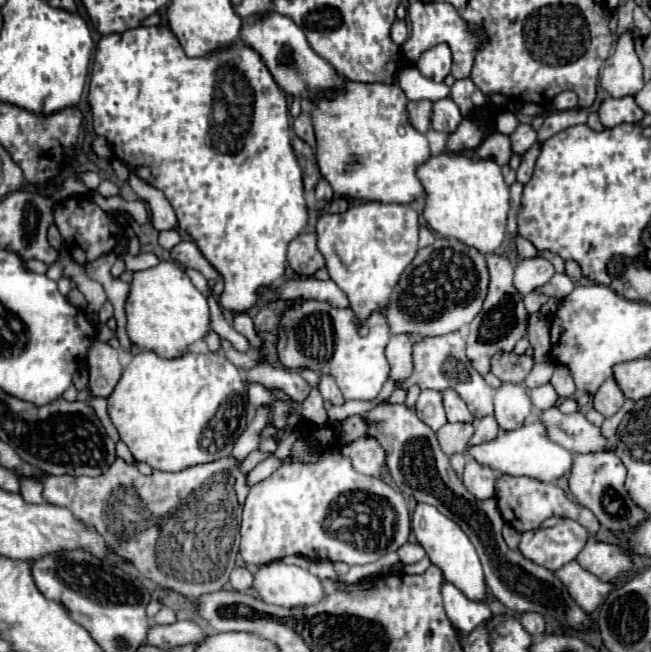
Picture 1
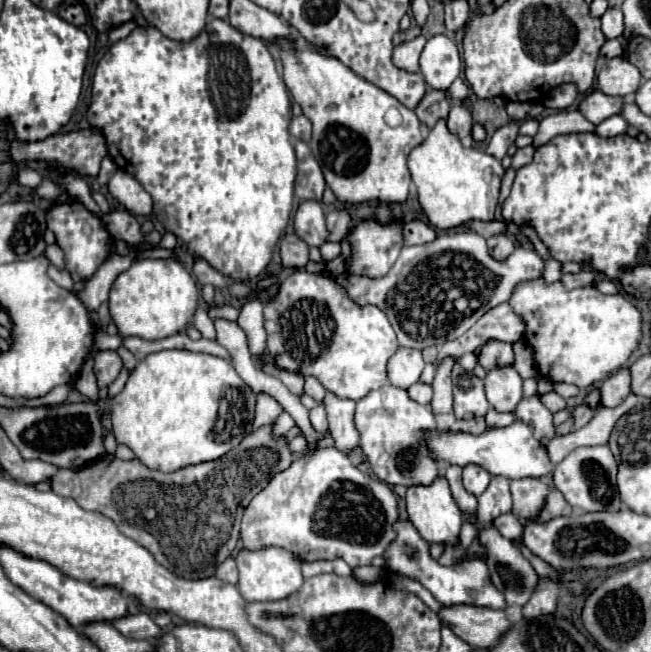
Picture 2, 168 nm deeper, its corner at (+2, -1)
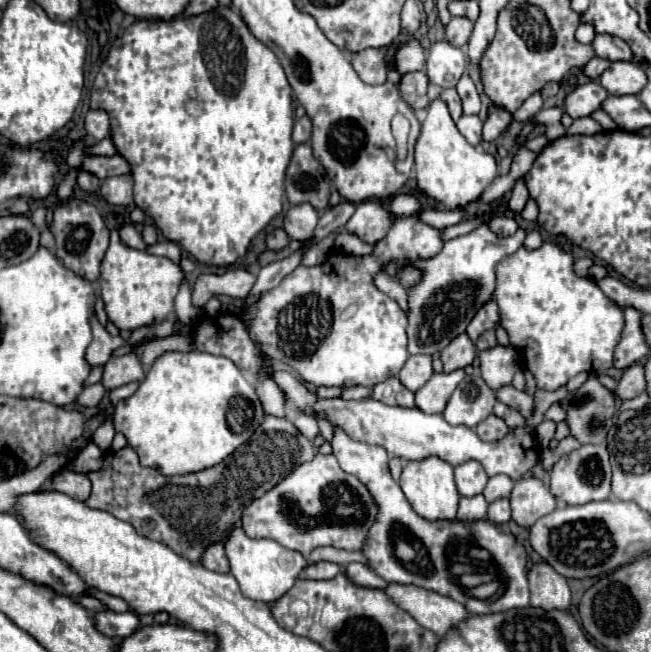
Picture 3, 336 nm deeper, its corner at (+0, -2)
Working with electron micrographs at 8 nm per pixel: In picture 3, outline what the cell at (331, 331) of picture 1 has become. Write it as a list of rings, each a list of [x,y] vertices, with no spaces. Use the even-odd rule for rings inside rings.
[[[417,216],[397,218],[393,220],[385,238],[373,244],[373,252],[367,256],[353,256],[341,250],[329,252],[327,260],[319,266],[297,266],[291,274],[287,274],[279,286],[263,292],[257,302],[241,306],[239,318],[245,322],[251,340],[261,348],[261,352],[271,358],[291,366],[299,376],[313,386],[375,386],[391,376],[397,376],[409,358],[407,352],[407,316],[399,308],[399,304],[387,294],[379,292],[373,278],[383,272],[389,262],[397,262],[401,266],[397,280],[401,286],[411,288],[421,282],[421,270],[415,268],[417,260],[433,258],[441,248],[441,230],[431,228],[421,222]]]

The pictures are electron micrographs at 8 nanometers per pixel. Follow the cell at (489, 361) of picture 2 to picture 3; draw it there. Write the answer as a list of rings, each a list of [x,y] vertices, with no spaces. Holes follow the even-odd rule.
[[[487,330],[487,332],[483,332],[483,334],[477,338],[477,342],[475,342],[475,346],[477,346],[479,350],[483,350],[483,348],[493,348],[495,344],[497,344],[495,330]]]

